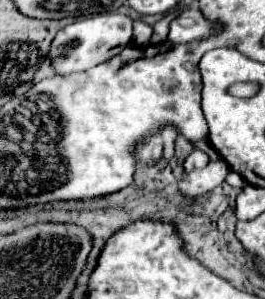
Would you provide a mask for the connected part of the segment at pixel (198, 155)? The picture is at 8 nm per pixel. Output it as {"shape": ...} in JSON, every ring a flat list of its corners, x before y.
{"shape":[[195,149,193,153,187,155,187,159,183,161,183,167,185,167,185,171,189,171,189,169,195,169,195,167,203,167,207,163,209,163,209,155,203,153,201,149]]}

